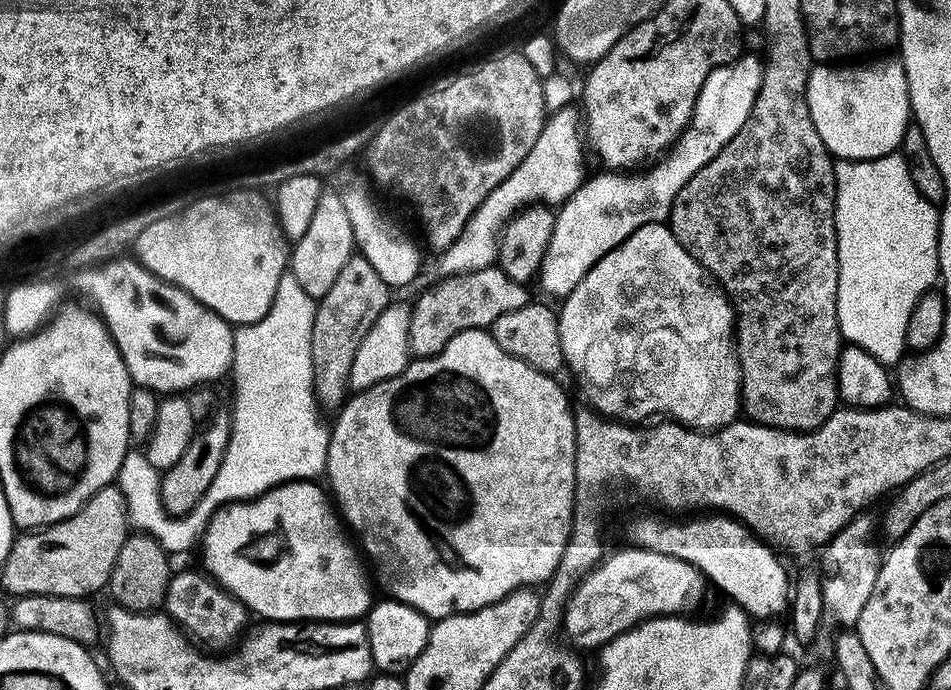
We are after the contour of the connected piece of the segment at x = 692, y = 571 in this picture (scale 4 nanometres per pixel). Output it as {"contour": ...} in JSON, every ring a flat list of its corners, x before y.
{"contour":[[624,546,624,549,622,549,621,552,609,551,596,567,591,568,591,570,589,570,589,572,580,579,579,584,577,584,575,590,572,591,572,596,568,599,568,605,564,608,562,632,563,635,568,635,569,641,567,640,567,643,571,645,573,649,581,650,580,648,593,648,593,650,599,650,603,648,605,644,610,643,614,637,622,635,623,632,629,632,630,629,641,624,644,620,652,619,653,616,679,616,681,614,691,613,691,608,696,608,703,602,704,588,706,589,704,575,701,574,694,566,690,566,678,558,670,558,666,554,658,554,654,550]]}

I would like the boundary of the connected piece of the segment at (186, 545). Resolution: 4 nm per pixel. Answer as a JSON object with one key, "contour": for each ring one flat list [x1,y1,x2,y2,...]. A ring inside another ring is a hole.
{"contour":[[291,270,282,274,282,282,278,282,278,290,274,293,274,302,270,310,258,322,239,325,232,333,232,367,231,379,236,379,236,401,230,405,232,414,232,433,226,446,226,454,222,458,222,466,218,466,218,475,198,506,185,516,172,516,162,506,160,493,161,472,150,466,147,455,143,451,130,450,126,458,122,458,122,466,114,481,126,498,129,525,136,532,145,532,156,539,169,554,188,552,197,547,203,537,209,520,218,509,226,504,234,504,242,500,255,500,280,484,288,484,291,480,315,481,326,466,328,453,329,425,324,425,322,409,316,400,314,390,314,358,310,350,310,338,314,330,314,314,317,301,302,288,298,278,294,278]]}

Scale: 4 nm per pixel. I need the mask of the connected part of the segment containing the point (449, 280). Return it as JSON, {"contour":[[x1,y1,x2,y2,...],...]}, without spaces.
{"contour":[[498,266,482,268,437,279,433,288,428,288,411,305,408,350,413,357,436,356,450,342,452,336,475,328,491,329,492,323,510,310,518,310,530,303,528,288,514,282]]}

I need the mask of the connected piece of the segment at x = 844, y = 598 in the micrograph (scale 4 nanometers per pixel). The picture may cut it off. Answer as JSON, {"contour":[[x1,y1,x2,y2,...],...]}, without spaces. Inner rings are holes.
{"contour":[[866,514,856,516,833,536,821,549,824,610,830,620,844,626,854,626,862,614,862,608,874,590,882,559,873,540,874,522]]}

